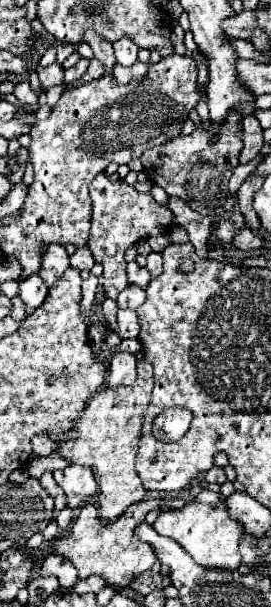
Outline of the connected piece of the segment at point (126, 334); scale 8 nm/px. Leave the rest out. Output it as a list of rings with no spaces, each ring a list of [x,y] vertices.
[[[118,310],[118,334],[120,338],[138,338],[140,334],[140,318],[136,310]]]

